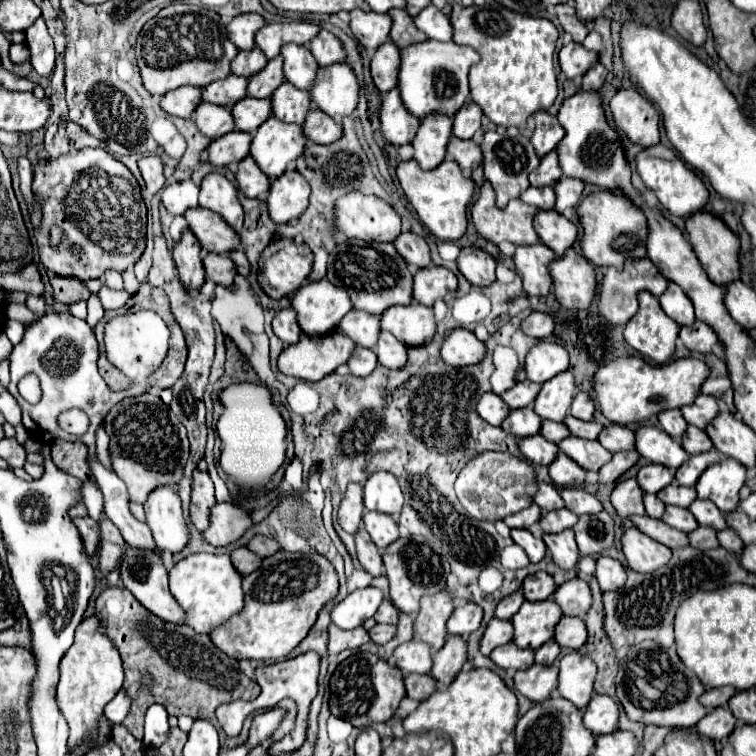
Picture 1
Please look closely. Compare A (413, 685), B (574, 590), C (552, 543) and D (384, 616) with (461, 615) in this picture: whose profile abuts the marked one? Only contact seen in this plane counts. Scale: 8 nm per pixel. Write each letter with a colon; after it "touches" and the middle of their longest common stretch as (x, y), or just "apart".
A: apart
B: apart
C: apart
D: apart

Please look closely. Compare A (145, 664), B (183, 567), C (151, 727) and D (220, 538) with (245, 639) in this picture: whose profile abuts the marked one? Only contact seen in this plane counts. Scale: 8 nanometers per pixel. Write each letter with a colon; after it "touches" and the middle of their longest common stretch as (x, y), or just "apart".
A: touches (221, 650)
B: touches (238, 611)
C: apart
D: apart

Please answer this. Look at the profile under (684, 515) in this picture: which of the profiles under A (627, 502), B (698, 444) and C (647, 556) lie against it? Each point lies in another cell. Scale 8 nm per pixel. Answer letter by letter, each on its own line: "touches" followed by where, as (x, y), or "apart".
A: apart
B: apart
C: apart

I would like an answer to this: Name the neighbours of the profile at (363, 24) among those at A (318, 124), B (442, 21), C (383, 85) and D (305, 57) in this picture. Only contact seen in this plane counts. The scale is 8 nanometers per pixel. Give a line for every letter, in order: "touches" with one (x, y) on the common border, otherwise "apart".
A: apart
B: apart
C: touches (379, 46)
D: apart

